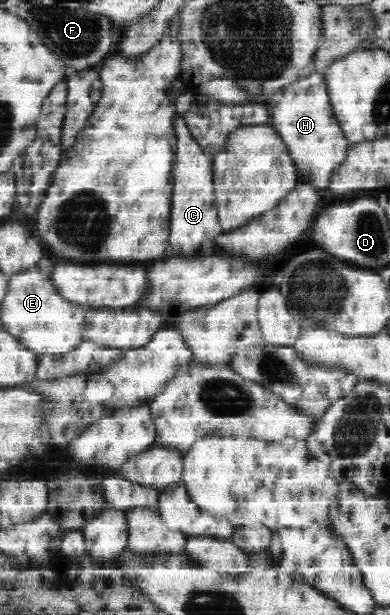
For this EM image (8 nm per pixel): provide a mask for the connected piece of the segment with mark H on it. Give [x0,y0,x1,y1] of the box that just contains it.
[270,70,353,189]

